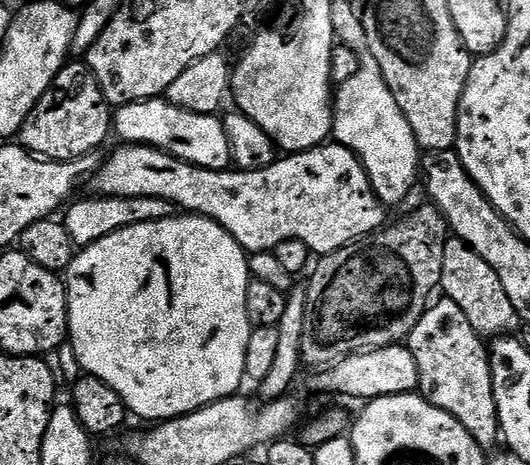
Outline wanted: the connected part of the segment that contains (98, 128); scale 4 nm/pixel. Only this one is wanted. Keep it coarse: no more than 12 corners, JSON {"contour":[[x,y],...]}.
{"contour":[[69,62],[18,137],[46,160],[93,155],[114,112],[87,63]]}

